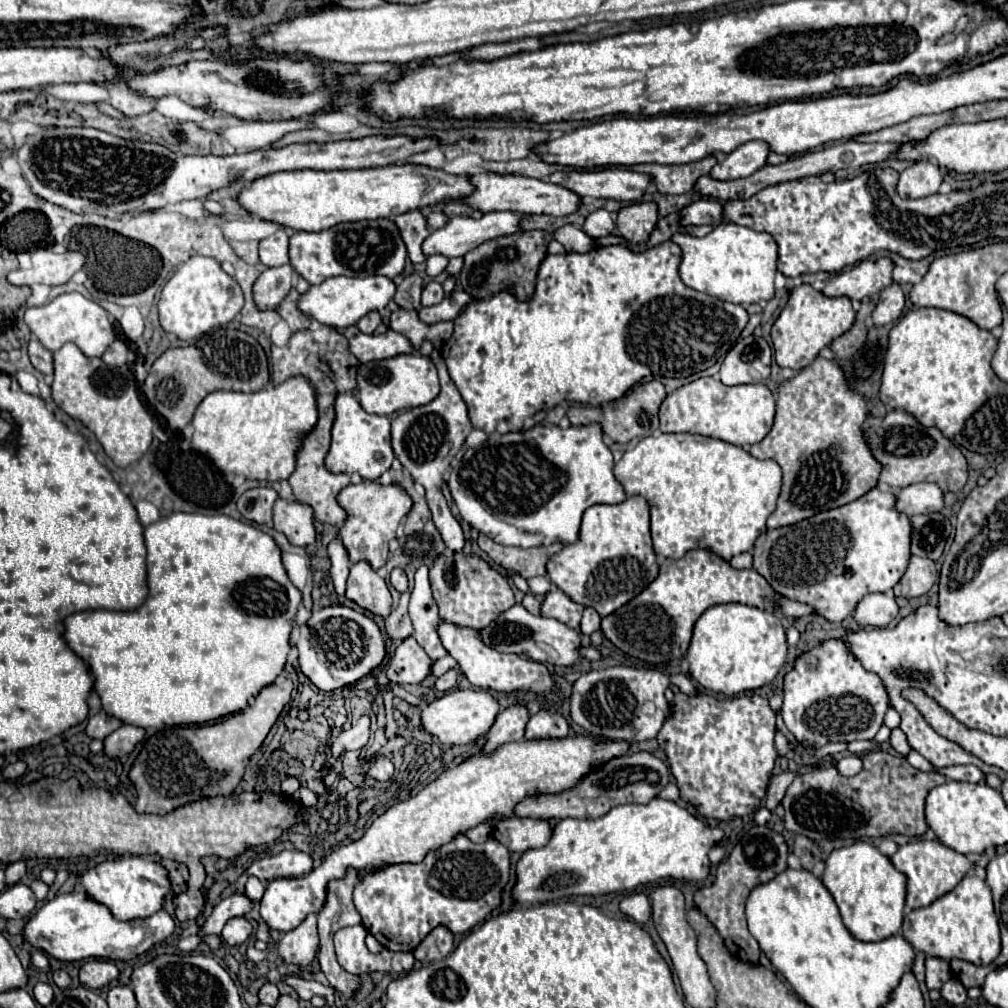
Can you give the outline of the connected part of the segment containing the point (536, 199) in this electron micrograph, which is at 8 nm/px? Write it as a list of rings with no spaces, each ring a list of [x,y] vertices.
[[[489,173],[489,175],[473,175],[471,181],[475,185],[475,191],[471,193],[471,197],[465,197],[463,203],[469,203],[483,213],[519,211],[519,213],[545,213],[553,217],[563,217],[563,215],[575,213],[583,203],[583,197],[579,197],[577,193],[561,185],[553,185],[553,183],[545,183],[545,181],[529,179],[529,177],[519,177],[519,175]]]

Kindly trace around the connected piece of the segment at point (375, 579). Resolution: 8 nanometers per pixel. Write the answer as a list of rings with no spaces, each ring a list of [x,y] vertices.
[[[359,561],[351,567],[351,575],[347,579],[347,599],[383,619],[391,613],[391,593],[387,583],[367,561]]]

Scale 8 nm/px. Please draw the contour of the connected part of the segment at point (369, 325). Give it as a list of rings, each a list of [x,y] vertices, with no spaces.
[[[371,311],[371,315],[365,315],[365,317],[357,323],[357,327],[359,327],[363,333],[371,335],[371,333],[377,329],[379,323],[381,323],[381,315],[379,315],[377,311]]]

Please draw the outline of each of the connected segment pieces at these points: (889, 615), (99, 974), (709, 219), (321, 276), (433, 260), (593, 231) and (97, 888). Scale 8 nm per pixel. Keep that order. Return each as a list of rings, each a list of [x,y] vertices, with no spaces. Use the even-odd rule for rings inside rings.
[[[871,593],[857,603],[853,611],[853,619],[861,627],[887,627],[897,617],[897,613],[899,613],[899,607],[893,595]]]
[[[87,961],[79,971],[79,981],[89,989],[101,989],[119,977],[119,969],[113,961]]]
[[[699,199],[687,205],[685,209],[681,209],[681,215],[683,215],[681,225],[713,225],[715,227],[717,223],[725,221],[723,205],[713,199]]]
[[[375,219],[375,221],[339,223],[319,233],[299,231],[289,241],[289,257],[295,271],[307,283],[315,285],[337,275],[345,275],[345,277],[383,275],[393,279],[405,267],[407,249],[399,235],[399,229],[391,219]]]
[[[431,255],[431,257],[427,257],[427,275],[431,275],[431,277],[439,275],[441,271],[445,271],[447,263],[449,263],[449,259],[443,257],[443,255]]]
[[[599,209],[599,211],[593,211],[585,223],[583,223],[583,231],[593,237],[593,239],[599,239],[599,237],[607,237],[615,231],[615,223],[611,219],[611,215],[605,211],[605,209]]]
[[[121,857],[113,861],[103,861],[93,869],[87,869],[79,877],[79,885],[89,899],[103,903],[119,921],[145,919],[163,907],[163,899],[171,889],[167,869],[155,861],[145,861],[141,857]]]

